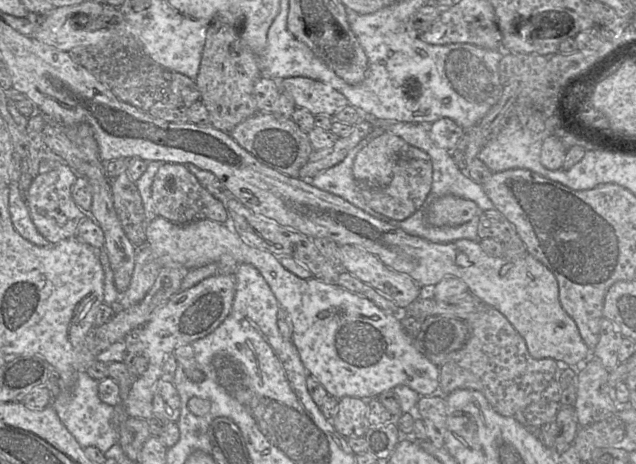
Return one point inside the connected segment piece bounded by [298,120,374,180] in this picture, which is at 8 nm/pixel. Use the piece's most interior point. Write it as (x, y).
(319, 160)

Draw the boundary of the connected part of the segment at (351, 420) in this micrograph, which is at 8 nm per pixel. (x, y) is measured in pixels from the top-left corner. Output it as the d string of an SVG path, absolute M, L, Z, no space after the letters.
M345 396L339 399L337 414L330 421L342 436L364 437L368 430L368 404L362 398Z

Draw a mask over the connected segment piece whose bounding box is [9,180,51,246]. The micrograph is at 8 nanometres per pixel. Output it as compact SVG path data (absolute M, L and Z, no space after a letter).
M13 180L10 185L9 193L9 212L15 229L23 238L38 246L51 244L37 230L29 214L25 199L20 192L18 183Z

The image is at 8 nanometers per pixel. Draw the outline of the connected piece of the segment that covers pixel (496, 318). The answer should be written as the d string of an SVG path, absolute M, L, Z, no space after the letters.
M479 302L478 309L464 321L469 326L469 338L462 348L451 352L439 367L439 391L436 394L446 396L457 389L476 390L487 398L498 414L506 417L514 417L516 412L522 412L528 405L537 402L560 370L559 362L552 358L533 358L523 337L501 312L491 306Z

